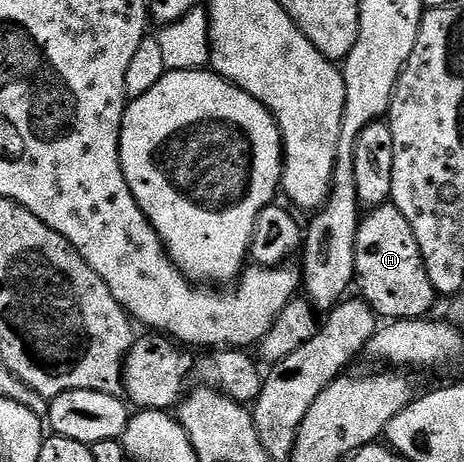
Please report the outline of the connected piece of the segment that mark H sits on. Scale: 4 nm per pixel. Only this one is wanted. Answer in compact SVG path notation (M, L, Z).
M390 201L381 207L368 210L362 216L355 238L355 277L357 291L359 287L358 294L367 300L367 304L375 310L376 316L384 320L422 319L434 312L431 310L435 307L437 292L433 281L429 281L429 273L421 257L421 245L417 245L417 237L413 237L413 229L409 229L405 213L401 213L401 209L397 209Z

